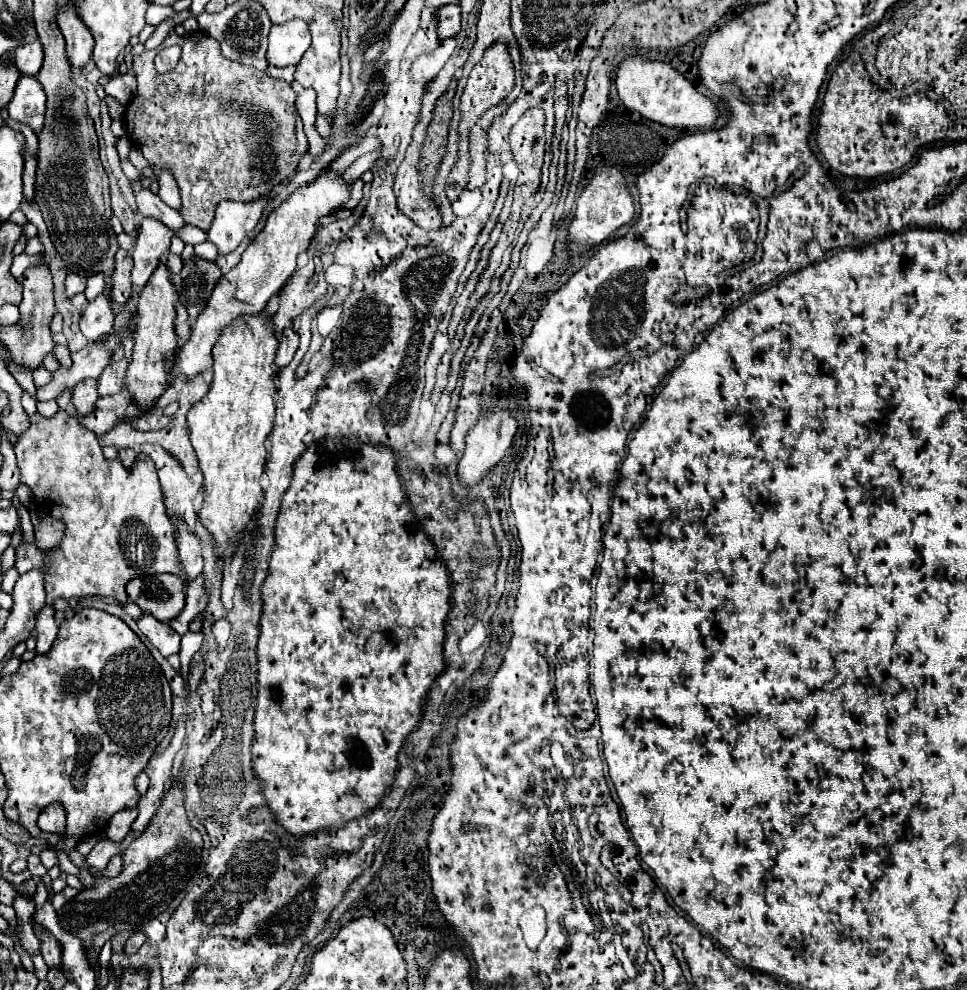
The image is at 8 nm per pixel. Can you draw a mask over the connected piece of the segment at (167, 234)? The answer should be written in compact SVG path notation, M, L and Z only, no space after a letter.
M142 218L136 246L132 250L134 258L134 270L132 270L132 286L144 288L156 266L166 258L166 252L170 248L172 230L164 228L162 222L156 222L154 218Z

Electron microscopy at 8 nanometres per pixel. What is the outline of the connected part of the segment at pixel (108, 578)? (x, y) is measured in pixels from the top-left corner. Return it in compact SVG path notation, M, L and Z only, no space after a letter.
M60 410L60 412L58 412L56 416L52 416L52 418L44 418L44 416L40 416L40 414L30 416L30 426L28 426L28 430L18 438L14 450L16 450L16 456L18 456L20 480L22 480L22 484L26 484L26 486L32 490L34 498L38 500L36 504L40 504L39 507L43 510L41 512L50 514L53 518L58 518L58 514L60 514L60 518L62 518L64 524L66 524L64 540L62 540L60 548L54 550L52 556L50 556L50 552L40 552L40 550L34 546L34 542L32 542L32 544L26 544L26 546L20 544L20 546L16 548L16 570L18 570L20 574L24 574L24 572L28 572L28 570L32 570L32 568L44 568L44 566L46 566L46 568L44 568L44 570L46 570L46 578L44 578L44 580L46 580L46 594L48 594L48 596L46 596L46 604L48 604L48 606L52 606L56 598L66 598L66 600L70 600L70 598L82 598L82 596L110 596L110 598L114 598L116 602L126 604L126 602L128 602L126 584L128 584L130 580L140 578L140 576L146 576L146 574L176 572L176 570L178 570L178 548L176 548L176 540L174 540L174 526L172 526L172 522L170 522L170 518L168 518L168 514L166 514L164 494L162 494L162 486L160 486L158 476L156 476L156 468L152 466L152 460L150 460L146 454L140 452L140 454L136 456L136 462L134 462L128 470L124 470L124 466L120 466L118 460L106 460L104 454L102 454L102 448L100 448L100 444L98 444L96 434L94 434L92 430L80 426L78 420L76 420L68 410Z

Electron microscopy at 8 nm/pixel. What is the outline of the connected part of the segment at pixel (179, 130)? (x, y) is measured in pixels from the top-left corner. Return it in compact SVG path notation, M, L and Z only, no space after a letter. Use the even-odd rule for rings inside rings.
M200 30L186 34L184 38L176 36L176 32L170 32L162 46L158 46L156 50L144 50L134 58L134 70L138 90L124 112L126 132L130 140L138 144L136 148L150 164L170 168L174 172L182 196L180 214L190 226L208 232L214 218L214 208L222 200L254 202L258 198L274 194L278 184L294 174L300 156L308 150L308 140L302 130L302 118L296 110L296 92L292 90L292 86L284 80L256 74L256 70L252 70L250 66L240 66L232 60L226 60L220 54L220 44L214 38L208 38L208 34L200 34ZM174 44L182 46L178 66L166 74L156 72L154 56L162 48Z

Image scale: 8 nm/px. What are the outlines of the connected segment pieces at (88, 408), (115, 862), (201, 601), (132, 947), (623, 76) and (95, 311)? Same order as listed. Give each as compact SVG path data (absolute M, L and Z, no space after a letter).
M84 380L74 386L72 390L72 404L80 416L86 416L94 410L94 404L98 400L98 384L96 380Z
M116 854L116 856L112 856L110 858L110 862L108 862L108 870L104 872L104 874L100 874L100 872L96 872L100 878L114 878L114 876L118 876L122 872L122 856L120 854Z
M200 574L196 580L190 582L190 594L186 598L186 606L184 610L174 618L174 630L178 634L186 634L188 632L188 622L198 616L200 612L204 612L204 608L208 606L208 598L210 598L210 592L206 590L204 586L204 574Z
M134 932L130 938L128 938L128 942L126 942L126 954L132 954L132 952L138 952L138 948L142 946L146 942L146 934L144 932Z
M640 54L626 56L616 70L616 90L620 102L628 110L640 112L644 118L666 126L684 128L712 128L720 116L716 104L700 94L676 68L662 60L652 60Z
M100 294L94 302L88 302L80 320L80 330L90 344L114 330L114 312L110 300L104 294Z

